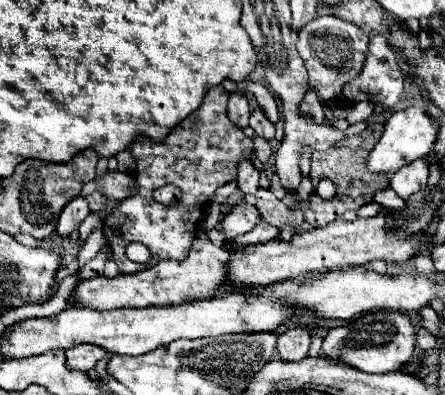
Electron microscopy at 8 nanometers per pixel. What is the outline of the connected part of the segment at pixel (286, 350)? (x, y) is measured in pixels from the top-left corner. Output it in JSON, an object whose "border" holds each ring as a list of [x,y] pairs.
{"border":[[[301,326],[289,328],[277,336],[277,354],[281,360],[297,362],[307,356],[309,344],[311,344],[311,334],[307,332],[307,328]]]}

